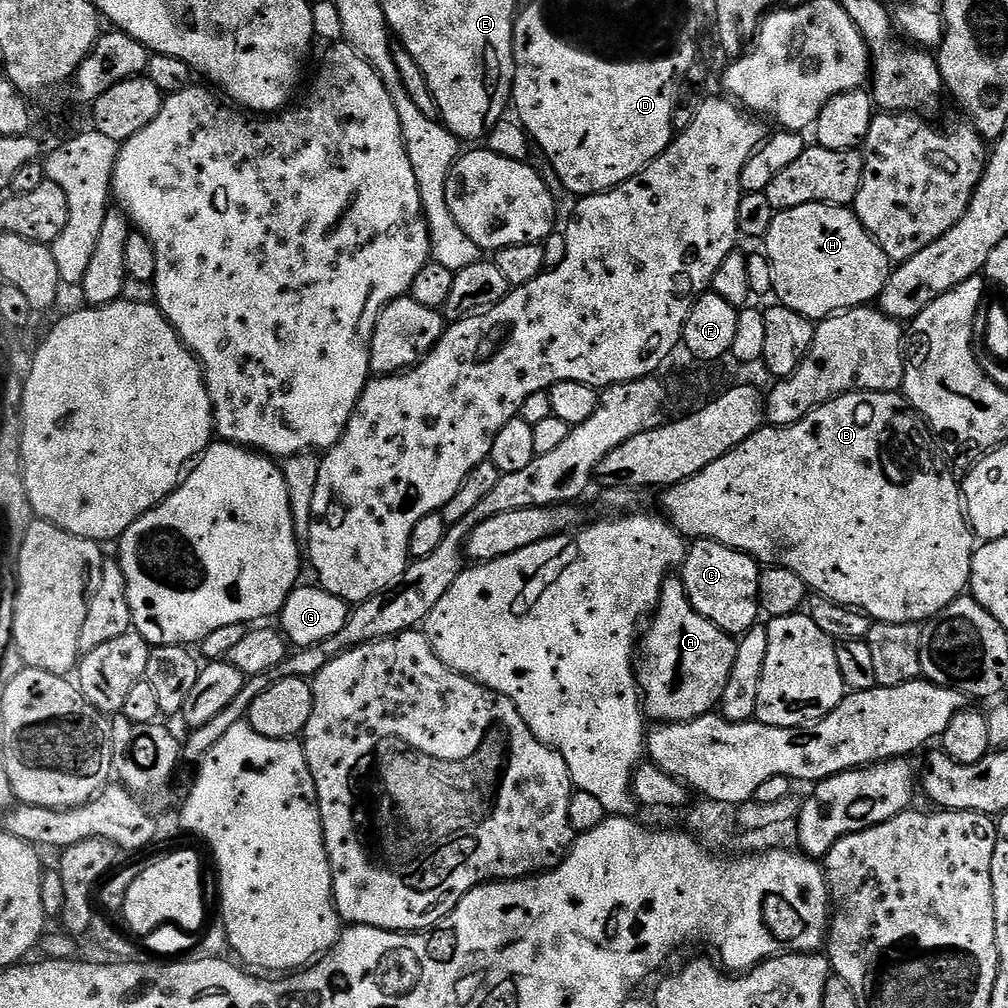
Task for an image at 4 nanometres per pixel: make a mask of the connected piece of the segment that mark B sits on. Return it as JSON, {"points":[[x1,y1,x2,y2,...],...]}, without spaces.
{"points":[[847,392,844,396,835,396,830,402,818,406,806,418,788,428,765,426,742,446,730,450,718,462,710,462,706,470,694,474,689,480,675,484,673,488,663,489,663,515,669,524,685,538,713,540,730,546,747,556,754,557,764,566,789,568,806,582,806,586,817,596,824,596,848,608,856,608,872,617,876,622,898,622,899,624,920,624,932,619,950,602,965,595,972,582,972,553,974,551,974,533,964,511,962,488,952,477,950,469,944,465,942,457,936,453,937,441,925,419,904,399,900,392]]}

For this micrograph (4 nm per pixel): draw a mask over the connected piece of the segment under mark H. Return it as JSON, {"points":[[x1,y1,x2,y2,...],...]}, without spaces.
{"points":[[803,204,777,212,774,222,770,222,762,247,772,267,775,299,794,310,794,314,802,314,813,322,822,321,837,312,846,312,849,308,871,305,886,286,890,275,890,261,882,246,870,238,851,207,839,204]]}

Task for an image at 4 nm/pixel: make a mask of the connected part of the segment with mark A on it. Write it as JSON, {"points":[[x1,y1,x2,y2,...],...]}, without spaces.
{"points":[[676,574,665,580,651,620,648,633,646,628,642,636,642,655,638,660,638,683,647,719,679,722,709,715,719,705,726,682,730,682,736,640,694,610,683,579]]}

